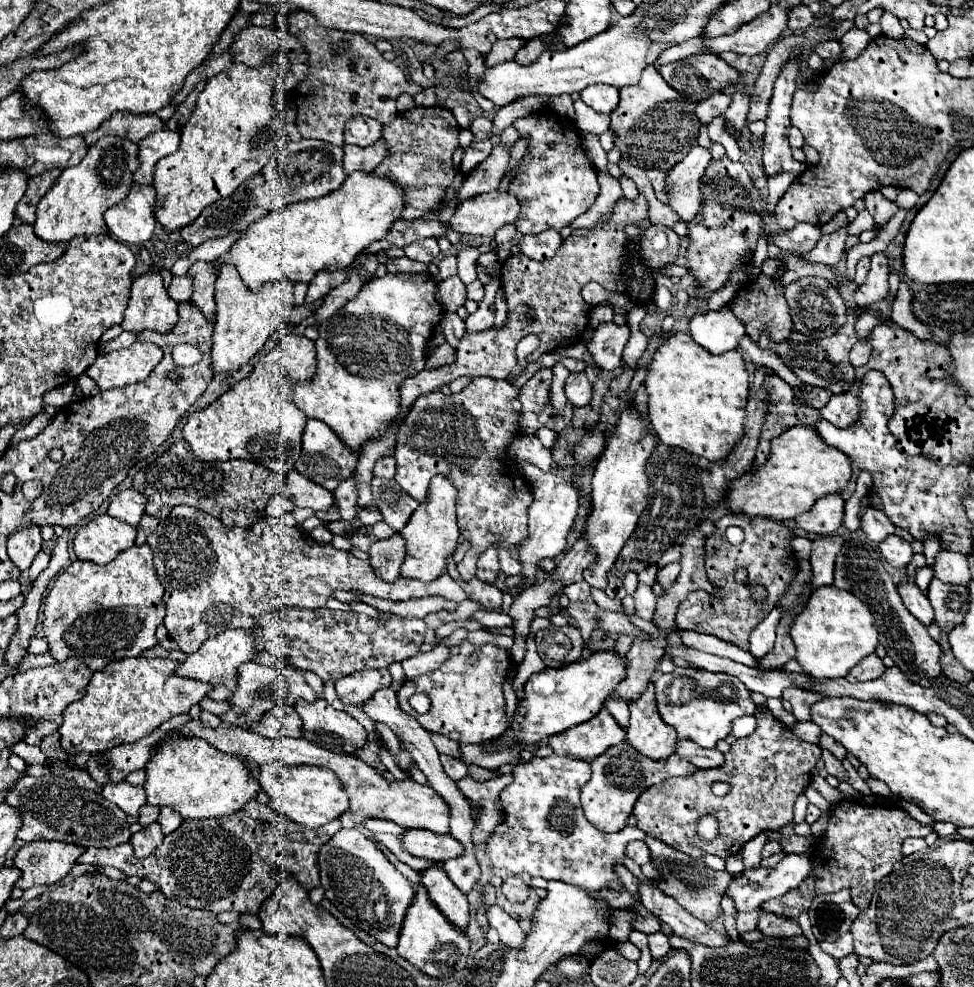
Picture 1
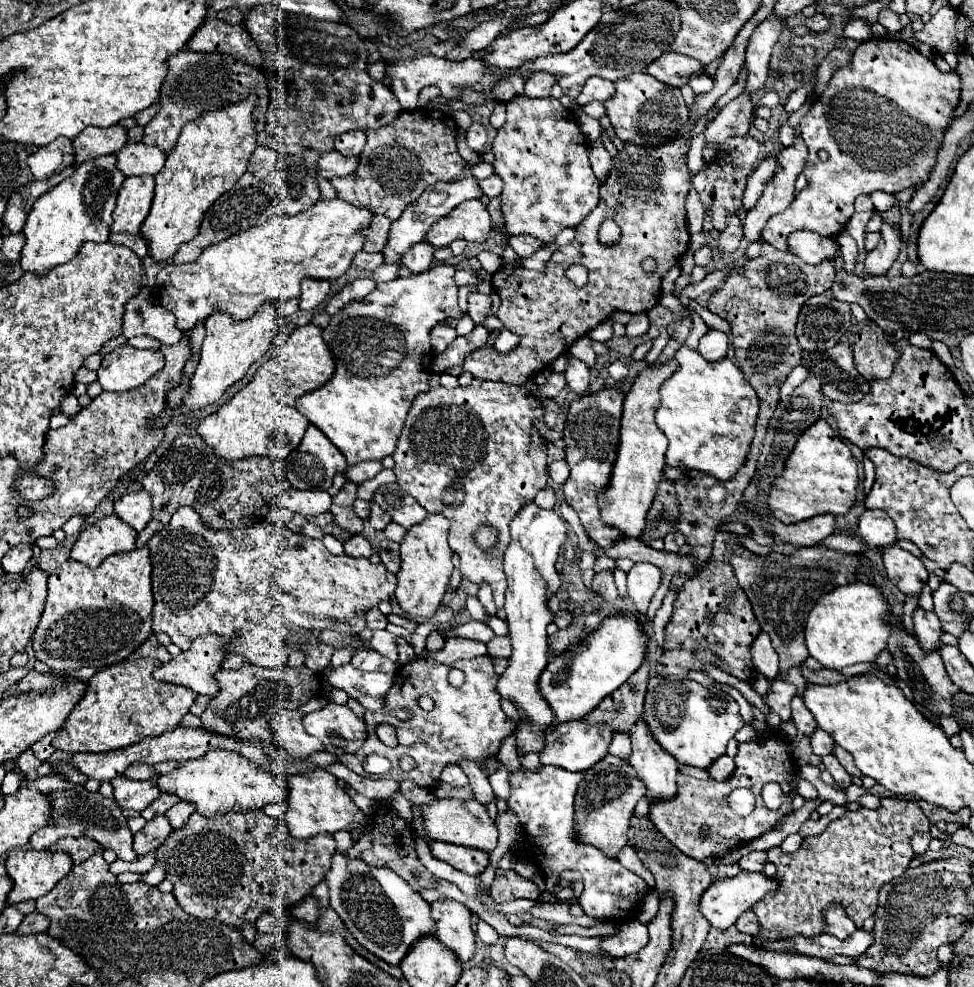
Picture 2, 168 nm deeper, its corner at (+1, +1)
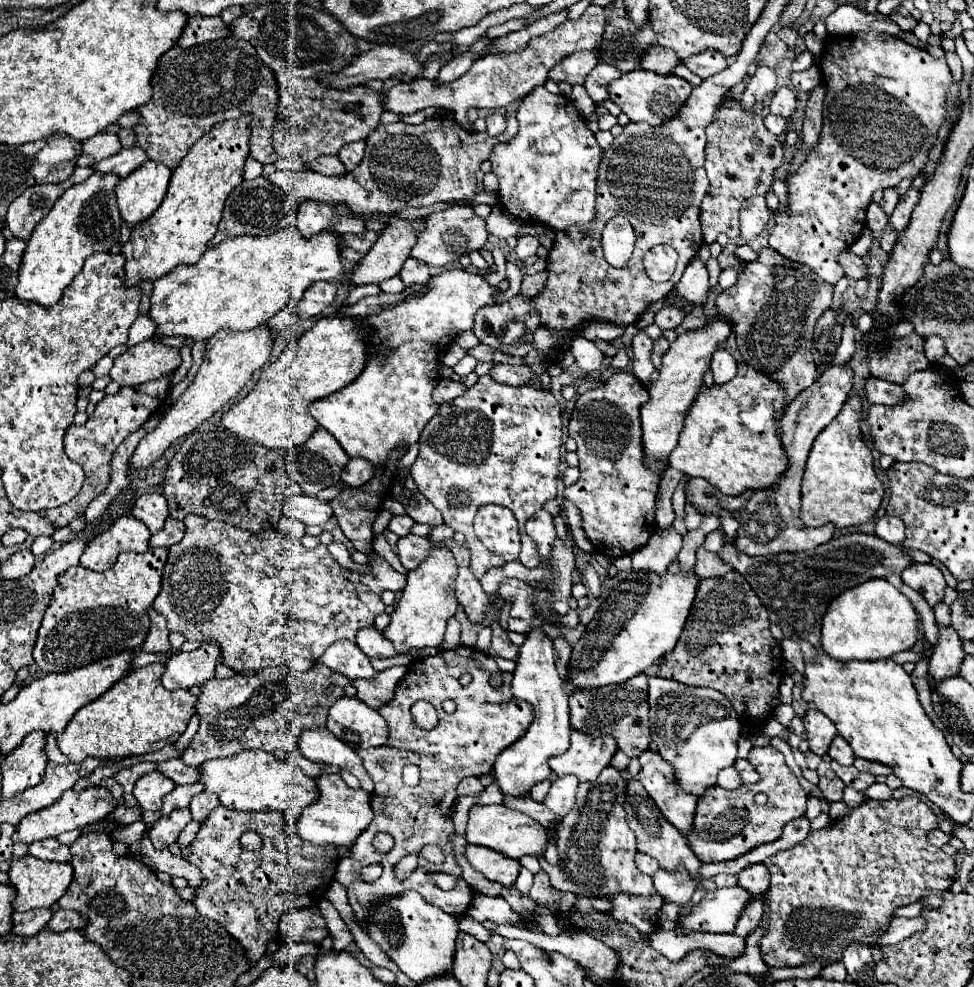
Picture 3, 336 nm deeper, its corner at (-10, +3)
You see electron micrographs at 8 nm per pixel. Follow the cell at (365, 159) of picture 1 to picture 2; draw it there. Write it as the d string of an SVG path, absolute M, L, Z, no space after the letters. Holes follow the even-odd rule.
M338 151L332 153L322 153L318 165L318 175L324 179L334 179L334 177L344 177L356 171L358 167L358 157L344 157Z

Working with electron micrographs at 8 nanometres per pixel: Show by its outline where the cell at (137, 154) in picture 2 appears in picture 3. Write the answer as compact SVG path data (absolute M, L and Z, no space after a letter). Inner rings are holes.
M131 147L131 149L123 149L117 155L111 155L107 161L97 163L93 169L99 169L103 173L115 173L121 177L131 175L135 169L139 169L145 161L147 161L147 153L141 147Z

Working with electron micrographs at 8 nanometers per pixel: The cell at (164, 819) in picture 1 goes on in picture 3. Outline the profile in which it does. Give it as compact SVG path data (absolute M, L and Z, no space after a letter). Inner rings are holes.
M199 793L199 795L195 795L191 799L191 803L189 803L189 811L191 811L193 821L203 823L203 819L209 815L209 811L213 811L217 805L219 805L217 795L211 795L211 793Z

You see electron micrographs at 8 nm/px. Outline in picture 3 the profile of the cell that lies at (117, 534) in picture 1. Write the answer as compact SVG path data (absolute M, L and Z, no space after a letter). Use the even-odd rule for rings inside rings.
M123 515L109 529L105 529L87 543L81 555L81 565L93 571L111 569L119 553L147 551L149 537L151 537L149 529L139 519L135 519L133 515Z

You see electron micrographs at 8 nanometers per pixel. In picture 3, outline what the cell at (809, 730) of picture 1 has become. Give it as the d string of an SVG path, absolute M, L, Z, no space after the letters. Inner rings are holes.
M837 735L837 737L831 741L829 757L831 757L831 759L835 759L837 763L841 763L841 765L851 765L851 763L853 763L853 759L855 759L855 755L853 755L853 751L851 751L849 743L847 743L841 735Z

